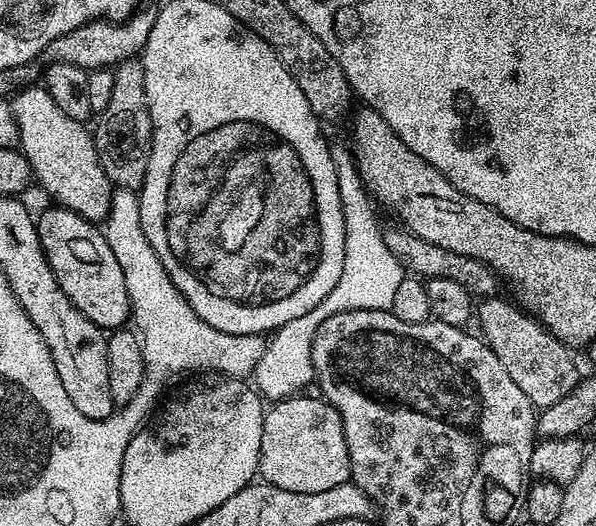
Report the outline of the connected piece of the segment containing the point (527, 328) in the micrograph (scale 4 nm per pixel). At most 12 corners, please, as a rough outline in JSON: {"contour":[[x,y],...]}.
{"contour":[[481,299],[477,329],[536,408],[580,379],[571,347],[513,301]]}

